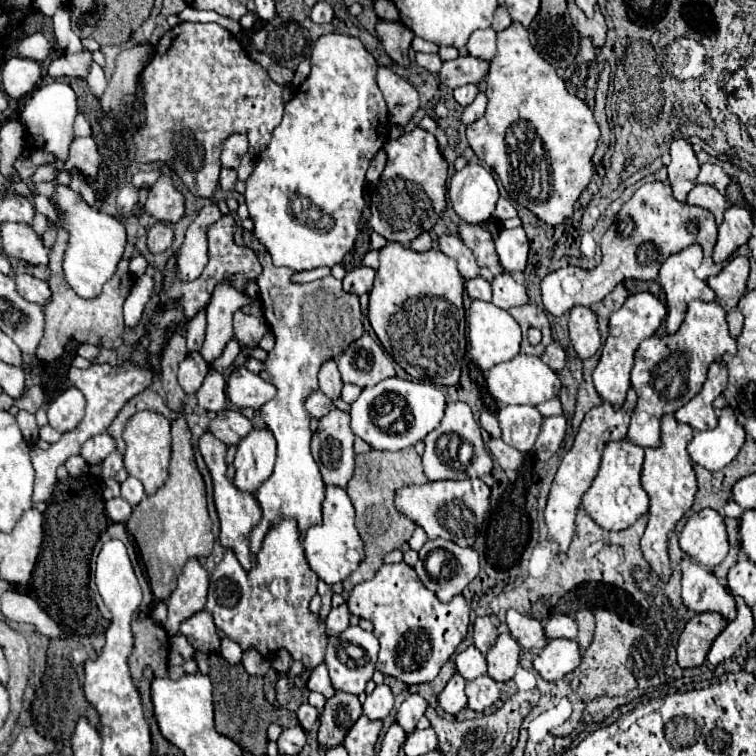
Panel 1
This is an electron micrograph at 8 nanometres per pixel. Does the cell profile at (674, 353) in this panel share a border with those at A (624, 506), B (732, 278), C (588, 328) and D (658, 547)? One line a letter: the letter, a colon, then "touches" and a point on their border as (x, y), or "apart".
A: touches (634, 444)
B: touches (726, 319)
C: apart
D: touches (659, 431)

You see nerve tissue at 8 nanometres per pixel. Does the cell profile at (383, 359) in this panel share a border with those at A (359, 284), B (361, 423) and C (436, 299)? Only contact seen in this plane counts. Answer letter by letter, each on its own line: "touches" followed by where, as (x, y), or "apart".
A: apart
B: touches (378, 382)
C: touches (386, 352)

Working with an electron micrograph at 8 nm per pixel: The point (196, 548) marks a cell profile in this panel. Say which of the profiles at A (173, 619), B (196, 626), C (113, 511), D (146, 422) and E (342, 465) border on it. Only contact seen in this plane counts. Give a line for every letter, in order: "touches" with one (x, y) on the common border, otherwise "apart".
A: touches (180, 573)
B: apart
C: touches (130, 515)
D: touches (169, 460)
E: apart

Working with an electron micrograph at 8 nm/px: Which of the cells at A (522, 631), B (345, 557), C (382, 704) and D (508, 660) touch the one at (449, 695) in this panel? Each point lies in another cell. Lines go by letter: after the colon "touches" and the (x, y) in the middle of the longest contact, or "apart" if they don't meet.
A: apart
B: apart
C: apart
D: apart

